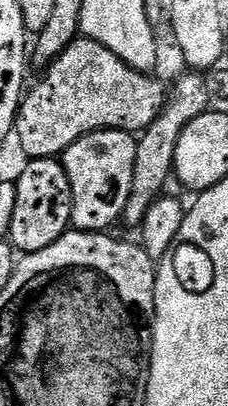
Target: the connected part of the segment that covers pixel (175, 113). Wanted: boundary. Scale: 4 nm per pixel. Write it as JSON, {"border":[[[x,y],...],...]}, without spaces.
{"border":[[[189,74],[193,76],[181,76],[168,93],[163,110],[140,133],[135,150],[135,170],[131,178],[131,194],[127,198],[127,206],[123,217],[124,223],[129,223],[133,230],[140,229],[145,216],[151,210],[154,203],[166,190],[165,183],[171,180],[173,173],[173,159],[175,158],[175,146],[179,142],[179,134],[195,118],[199,118],[210,107],[209,88],[205,85],[204,75]]]}

